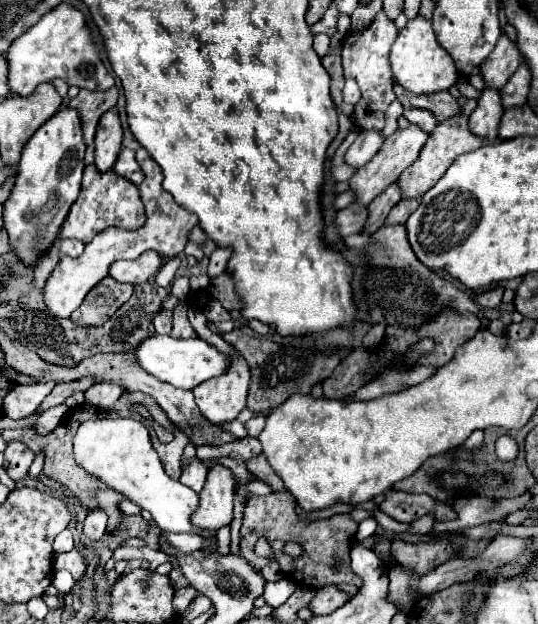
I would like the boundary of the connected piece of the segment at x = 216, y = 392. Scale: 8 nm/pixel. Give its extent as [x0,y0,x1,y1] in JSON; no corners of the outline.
[193,355,249,425]

